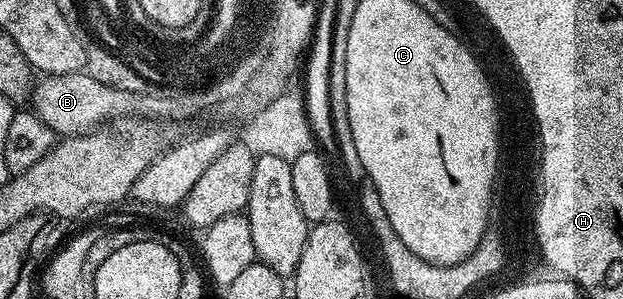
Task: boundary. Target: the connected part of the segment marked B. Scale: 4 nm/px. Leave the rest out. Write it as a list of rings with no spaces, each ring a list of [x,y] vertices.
[[[84,70],[75,74],[58,76],[42,75],[31,88],[32,111],[36,112],[48,128],[58,137],[84,136],[96,129],[100,120],[105,120],[113,112],[115,93],[103,82],[95,82]]]

